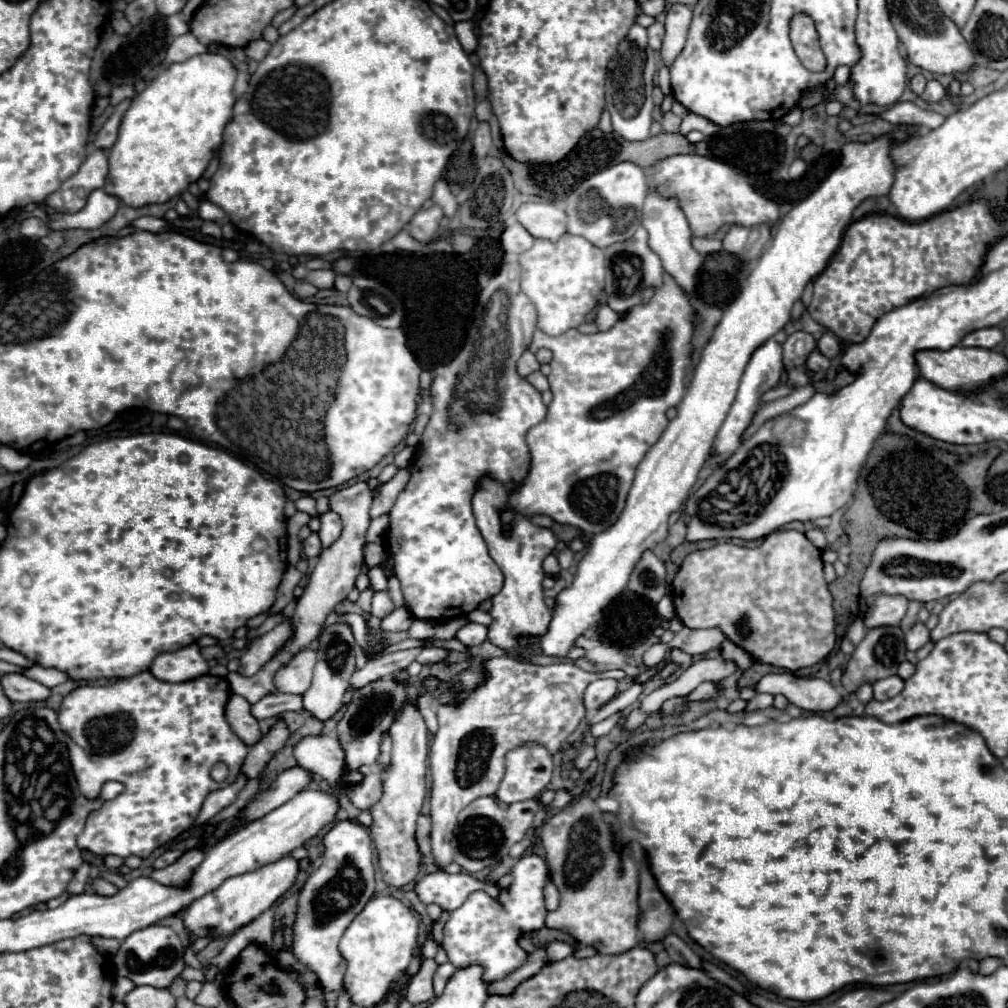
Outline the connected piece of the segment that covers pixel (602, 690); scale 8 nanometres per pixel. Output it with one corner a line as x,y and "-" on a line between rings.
596,679
588,685
584,693
584,705
586,711
600,709
604,703
608,703
618,693
618,681
616,679

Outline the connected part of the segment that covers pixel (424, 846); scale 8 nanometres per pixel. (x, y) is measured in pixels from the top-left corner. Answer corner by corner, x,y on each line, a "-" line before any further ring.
420,815
416,823
416,843
422,855
430,853
430,817

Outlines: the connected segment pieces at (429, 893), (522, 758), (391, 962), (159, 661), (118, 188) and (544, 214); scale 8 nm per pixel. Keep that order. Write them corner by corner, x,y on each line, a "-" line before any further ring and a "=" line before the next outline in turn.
436,871
422,877
416,885
416,893
424,903
436,903
444,911
458,909
466,897
474,891
486,889
486,883
470,877
468,873
=
526,743
506,753
506,773
500,781
496,799
504,803
538,799
552,777
552,755
544,745
=
392,895
372,897
356,915
338,943
342,957
348,961
344,987
356,1005
374,1007
386,999
396,977
408,967
414,947
418,947
420,921
417,912
=
194,643
194,645
188,645
186,649
174,651
174,653
160,653
152,661
150,673
158,681
180,683
180,681
188,681
188,679
206,675
208,663
200,655
200,647
=
210,51
194,55
182,63
172,63
160,71
160,75
132,99
132,105
120,123
118,139
110,147
110,173
106,191
120,197
130,207
142,207
150,203
164,203
186,191
190,183
198,181
222,143
224,127
230,123
236,103
232,91
236,75
238,71
226,55
=
524,203
516,213
518,221
538,239
558,241
566,233
566,211
556,203

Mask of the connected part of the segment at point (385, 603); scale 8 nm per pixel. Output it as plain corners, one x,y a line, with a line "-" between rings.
376,591
372,597
372,615
378,619
384,619
386,615
390,615
394,611
394,605
388,597
386,591

